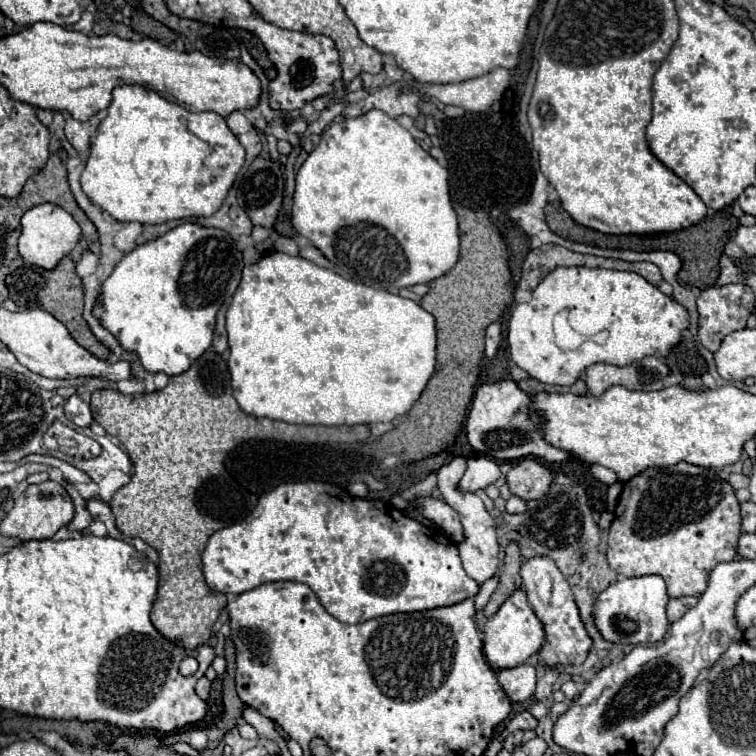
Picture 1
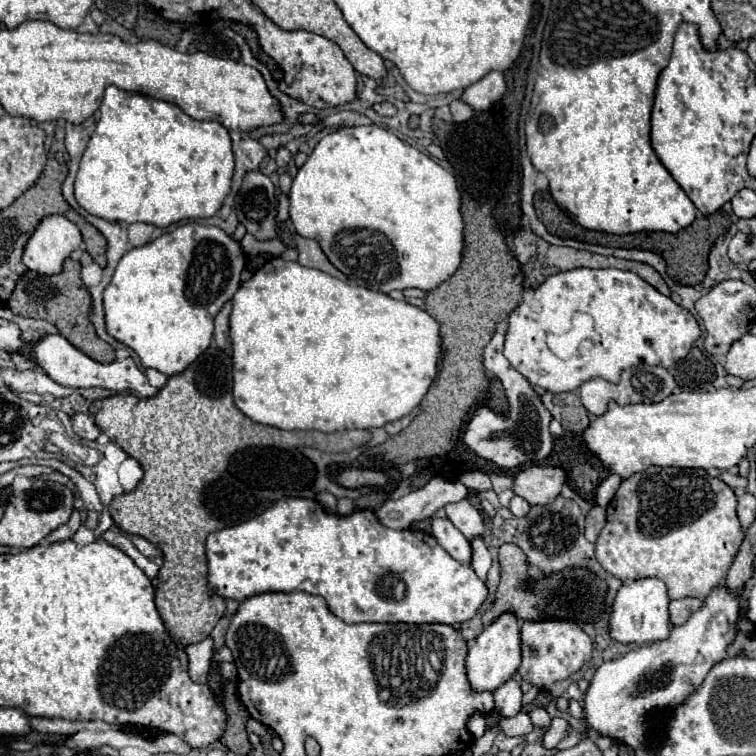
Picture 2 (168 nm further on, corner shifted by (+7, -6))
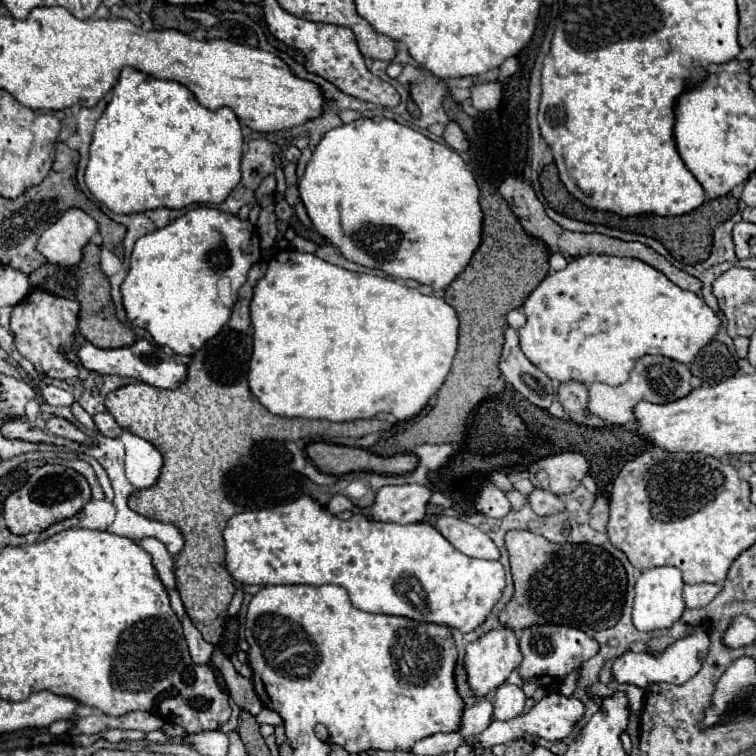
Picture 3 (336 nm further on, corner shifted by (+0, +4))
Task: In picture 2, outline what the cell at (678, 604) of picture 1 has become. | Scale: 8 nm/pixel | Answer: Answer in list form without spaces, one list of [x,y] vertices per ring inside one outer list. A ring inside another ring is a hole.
[[[694,597],[670,601],[670,623],[672,625],[684,623],[688,619],[688,615],[692,611],[696,611],[696,607],[700,607],[700,603],[702,603],[702,599],[694,599]]]

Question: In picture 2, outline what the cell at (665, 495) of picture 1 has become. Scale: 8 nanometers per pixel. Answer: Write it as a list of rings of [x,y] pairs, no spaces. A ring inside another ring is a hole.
[[[648,467],[622,481],[614,499],[608,505],[608,521],[596,541],[596,559],[606,573],[620,581],[634,581],[642,577],[656,577],[666,583],[670,599],[698,597],[704,599],[716,583],[726,579],[726,573],[744,539],[740,521],[736,517],[734,491],[704,469],[674,469]]]

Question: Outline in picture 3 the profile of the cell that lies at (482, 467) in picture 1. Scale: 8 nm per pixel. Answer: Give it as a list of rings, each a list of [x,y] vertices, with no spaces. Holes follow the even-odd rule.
[[[385,485],[377,491],[375,503],[371,507],[357,507],[345,495],[335,495],[327,509],[331,513],[351,511],[361,513],[373,521],[385,523],[417,523],[425,517],[427,499],[431,497],[431,489],[423,485]]]

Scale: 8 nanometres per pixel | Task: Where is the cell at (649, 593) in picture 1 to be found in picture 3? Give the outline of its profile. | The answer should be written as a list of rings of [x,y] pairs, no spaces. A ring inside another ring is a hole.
[[[659,565],[643,571],[635,585],[635,605],[632,608],[632,622],[639,631],[655,631],[669,629],[675,621],[681,619],[685,611],[683,601],[683,579],[681,571],[673,565]]]

